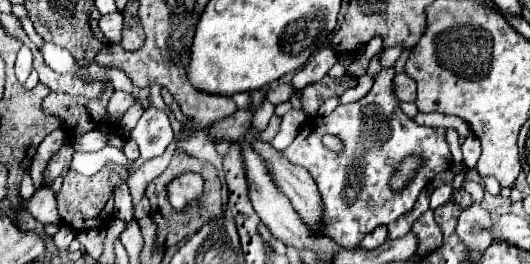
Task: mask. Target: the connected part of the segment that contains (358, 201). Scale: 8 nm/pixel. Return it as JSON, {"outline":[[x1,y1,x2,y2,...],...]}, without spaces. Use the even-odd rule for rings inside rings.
{"outline":[[383,48,369,60,367,66,367,74,375,78,369,94,353,104,339,104,329,116,309,118,291,146,281,152,291,164,301,164,317,182,325,206,325,234,345,248,359,246,363,236,375,226,391,224,401,214,409,212,419,192,431,184,439,172,453,166,443,130,421,126,399,108,393,84,397,72,395,66,381,66,381,52],[325,134,337,134,343,140,345,148,341,156,335,156,321,144],[409,156,421,158,421,166,415,170,415,178,411,178,405,188,393,190,391,178]]}

